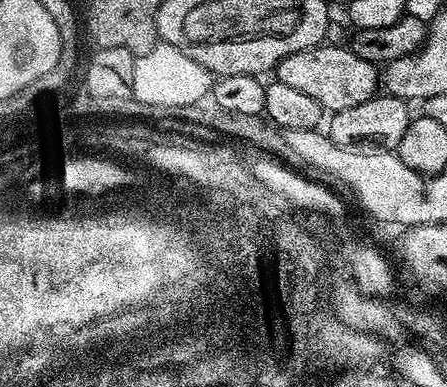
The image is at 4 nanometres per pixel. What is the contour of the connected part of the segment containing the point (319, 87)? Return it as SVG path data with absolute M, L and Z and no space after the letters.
M329 46L312 47L283 57L275 68L276 82L291 85L291 89L303 89L307 97L315 97L321 108L329 113L351 109L351 105L374 98L378 90L376 87L379 87L378 68L368 59L359 57L348 46Z

